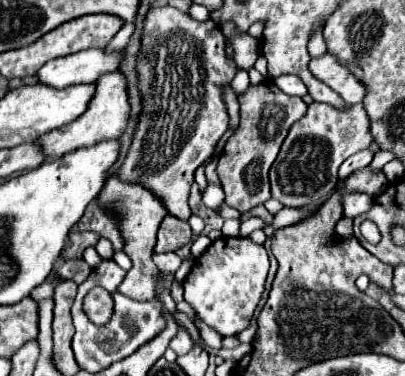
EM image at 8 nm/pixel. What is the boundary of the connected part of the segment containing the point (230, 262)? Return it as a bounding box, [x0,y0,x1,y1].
[184,237,270,337]

